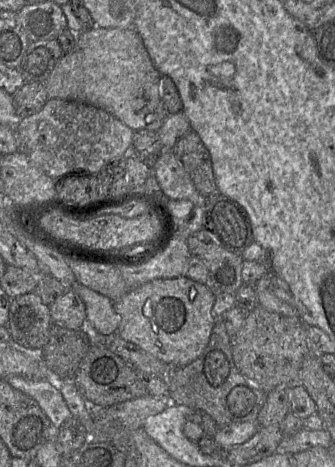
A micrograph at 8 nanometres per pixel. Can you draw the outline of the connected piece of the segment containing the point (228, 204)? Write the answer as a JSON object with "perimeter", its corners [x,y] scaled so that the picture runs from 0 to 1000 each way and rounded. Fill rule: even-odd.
{"perimeter":[[[651,411],[621,422],[603,422],[600,433],[585,435],[600,437],[606,441],[609,488],[621,490],[651,510],[651,516],[663,525],[663,529],[669,529],[687,540],[722,542],[752,518],[758,518],[737,456],[731,448],[716,441],[704,430]]]}

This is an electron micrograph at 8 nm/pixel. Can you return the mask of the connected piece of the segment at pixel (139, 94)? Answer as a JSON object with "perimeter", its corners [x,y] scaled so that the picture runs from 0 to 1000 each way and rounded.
{"perimeter":[[[397,60],[254,62],[215,109],[170,131],[131,178],[143,212],[227,216],[307,233],[400,283],[466,283],[499,238],[484,210],[484,161],[463,146],[424,81]]]}

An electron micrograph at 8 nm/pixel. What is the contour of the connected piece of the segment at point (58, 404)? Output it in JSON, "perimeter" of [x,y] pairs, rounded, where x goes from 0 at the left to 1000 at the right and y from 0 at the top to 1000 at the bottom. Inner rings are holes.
{"perimeter":[[[60,805],[15,812],[30,827],[101,854],[167,919],[218,893],[185,848],[176,822],[152,807],[93,814]]]}

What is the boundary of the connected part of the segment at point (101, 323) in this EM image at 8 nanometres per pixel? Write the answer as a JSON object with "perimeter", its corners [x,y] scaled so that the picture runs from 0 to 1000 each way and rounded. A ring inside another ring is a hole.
{"perimeter":[[[230,602],[209,617],[251,647],[260,692],[301,717],[349,713],[361,679],[340,666],[337,645]]]}

